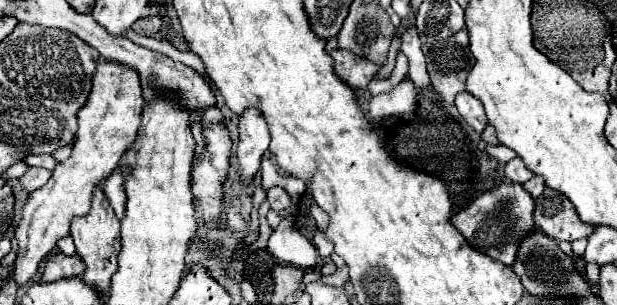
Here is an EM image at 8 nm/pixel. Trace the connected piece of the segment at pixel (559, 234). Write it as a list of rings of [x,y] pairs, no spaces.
[[[545,188],[545,192],[535,200],[533,220],[553,240],[573,242],[587,238],[593,232],[593,226],[579,218],[571,200],[551,188]]]

